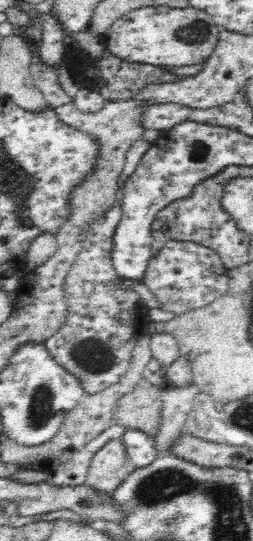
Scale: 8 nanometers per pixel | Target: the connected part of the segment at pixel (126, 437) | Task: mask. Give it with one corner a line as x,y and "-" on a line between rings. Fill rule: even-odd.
128,429
123,435
122,443
135,468
144,468
161,455
156,450
154,438
141,430

